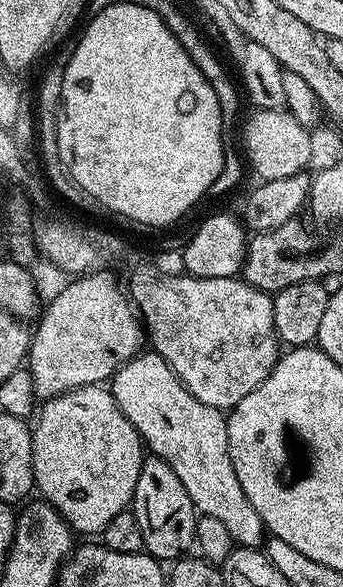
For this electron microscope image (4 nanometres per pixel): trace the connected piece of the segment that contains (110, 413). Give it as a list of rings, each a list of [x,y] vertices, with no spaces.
[[[101,385],[76,387],[73,391],[57,395],[48,400],[40,411],[36,416],[37,424],[34,422],[31,427],[33,482],[36,490],[41,490],[40,498],[50,503],[69,522],[74,532],[81,534],[82,531],[83,534],[89,535],[85,537],[100,536],[101,531],[107,529],[107,524],[116,515],[126,511],[133,502],[136,482],[147,456],[139,433],[113,400],[112,390]]]

